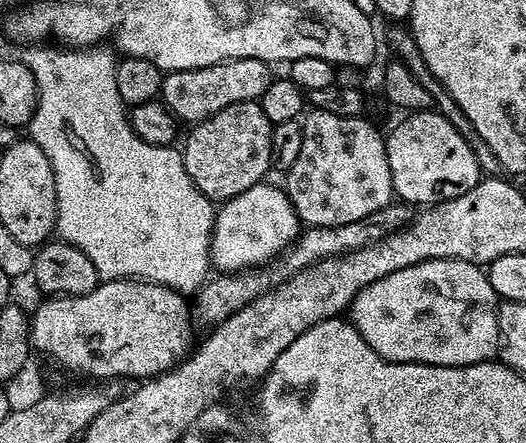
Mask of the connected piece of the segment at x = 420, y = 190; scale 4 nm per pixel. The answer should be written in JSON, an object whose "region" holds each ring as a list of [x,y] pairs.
{"region":[[[410,112],[403,118],[406,119],[396,123],[390,134],[388,130],[385,135],[394,192],[403,203],[437,204],[476,188],[484,171],[478,167],[472,148],[464,144],[464,136],[452,128],[443,114]]]}

